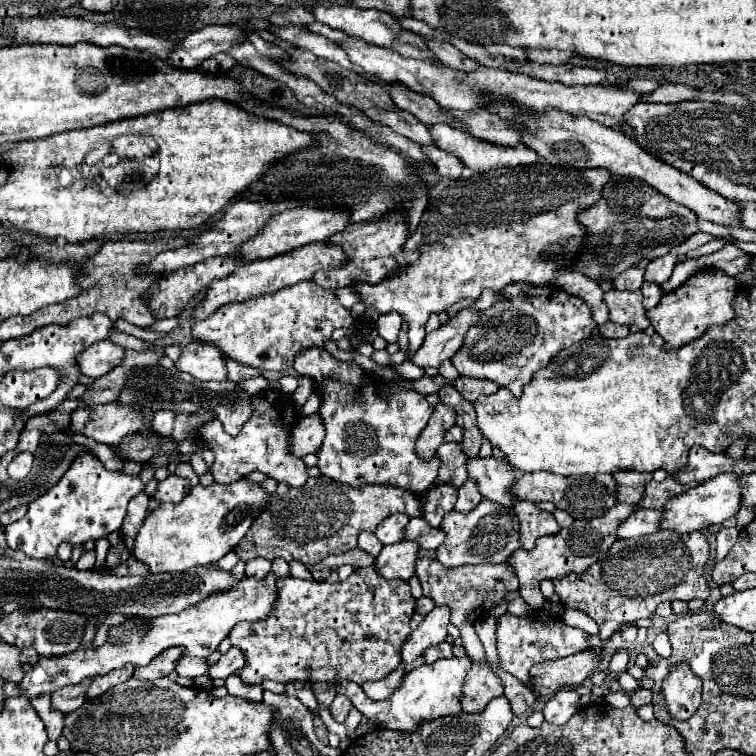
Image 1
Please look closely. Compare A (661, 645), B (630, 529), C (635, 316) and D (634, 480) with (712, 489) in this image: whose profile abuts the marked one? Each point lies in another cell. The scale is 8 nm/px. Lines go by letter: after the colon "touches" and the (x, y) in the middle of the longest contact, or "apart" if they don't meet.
A: apart
B: touches (657, 521)
C: apart
D: apart

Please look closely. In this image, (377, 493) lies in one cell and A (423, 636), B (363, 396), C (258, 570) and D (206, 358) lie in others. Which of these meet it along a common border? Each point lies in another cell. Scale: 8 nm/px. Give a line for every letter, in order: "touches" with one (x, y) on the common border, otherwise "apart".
A: apart
B: touches (370, 483)
C: touches (258, 557)
D: apart

